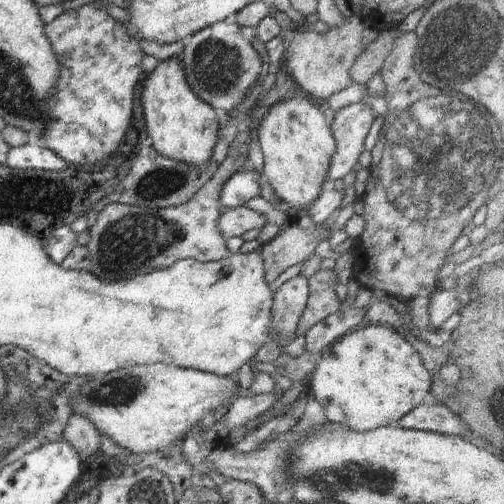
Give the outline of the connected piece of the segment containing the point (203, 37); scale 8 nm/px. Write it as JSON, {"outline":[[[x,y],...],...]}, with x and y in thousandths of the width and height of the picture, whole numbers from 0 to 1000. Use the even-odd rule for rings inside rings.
{"outline":[[[438,42],[389,63],[363,83],[357,111],[373,171],[435,228],[464,226],[516,151],[520,119],[496,81],[476,63],[472,48]]]}

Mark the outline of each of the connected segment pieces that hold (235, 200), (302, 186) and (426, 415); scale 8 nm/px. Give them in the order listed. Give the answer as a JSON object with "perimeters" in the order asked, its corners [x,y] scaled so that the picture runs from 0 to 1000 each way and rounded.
{"perimeters":[[[[486,331],[456,357],[444,361],[437,377],[437,409],[464,415],[492,403],[502,393],[516,391],[516,345],[500,331]]],[[[585,188],[540,206],[512,250],[512,284],[524,310],[522,349],[571,405],[569,423],[579,431],[605,421],[635,389],[651,349],[651,325],[667,302],[667,282],[649,242],[653,226],[647,212]]],[[[851,796],[798,825],[786,841],[794,849],[821,855],[855,855],[909,867],[933,863],[927,843],[893,813],[893,806],[859,802]]]]}

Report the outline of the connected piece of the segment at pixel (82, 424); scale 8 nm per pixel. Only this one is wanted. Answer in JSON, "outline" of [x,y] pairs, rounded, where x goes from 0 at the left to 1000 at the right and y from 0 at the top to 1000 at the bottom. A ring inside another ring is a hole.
{"outline":[[[143,821],[127,845],[123,865],[125,873],[143,881],[143,889],[151,889],[163,915],[200,897],[198,863],[183,833],[175,833],[171,825]]]}

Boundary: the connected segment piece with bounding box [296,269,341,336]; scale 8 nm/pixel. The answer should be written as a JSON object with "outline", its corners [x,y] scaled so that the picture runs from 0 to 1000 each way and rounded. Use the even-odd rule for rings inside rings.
{"outline":[[[637,534],[609,556],[615,585],[587,651],[589,667],[607,665],[619,647],[675,613],[677,597],[667,583],[667,548],[663,536]]]}

